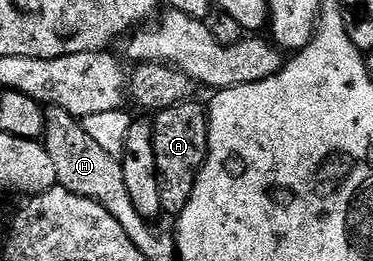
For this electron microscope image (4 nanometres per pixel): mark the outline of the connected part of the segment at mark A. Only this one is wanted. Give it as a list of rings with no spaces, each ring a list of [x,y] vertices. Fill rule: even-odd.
[[[198,100],[181,102],[172,108],[164,108],[153,115],[154,135],[152,148],[156,156],[158,183],[160,184],[160,204],[162,214],[177,216],[184,212],[194,191],[198,173],[206,163],[208,152],[208,110]]]

